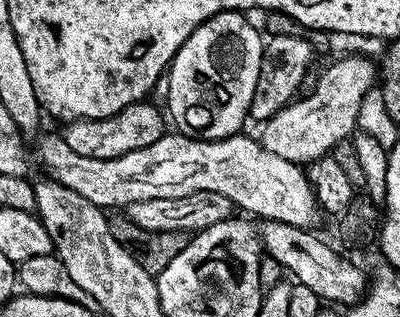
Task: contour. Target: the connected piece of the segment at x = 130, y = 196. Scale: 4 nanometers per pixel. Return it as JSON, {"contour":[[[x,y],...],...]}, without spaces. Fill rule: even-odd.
{"contour":[[[167,131],[157,143],[149,143],[149,147],[129,151],[117,159],[89,159],[89,155],[77,155],[58,132],[47,133],[39,141],[39,161],[47,168],[46,176],[50,180],[69,187],[69,191],[77,191],[81,199],[89,199],[89,203],[104,211],[115,211],[147,199],[177,199],[194,192],[217,191],[231,199],[236,210],[252,218],[314,230],[321,210],[308,174],[289,159],[273,155],[256,138],[254,141],[243,136],[203,141],[186,133]]]}

